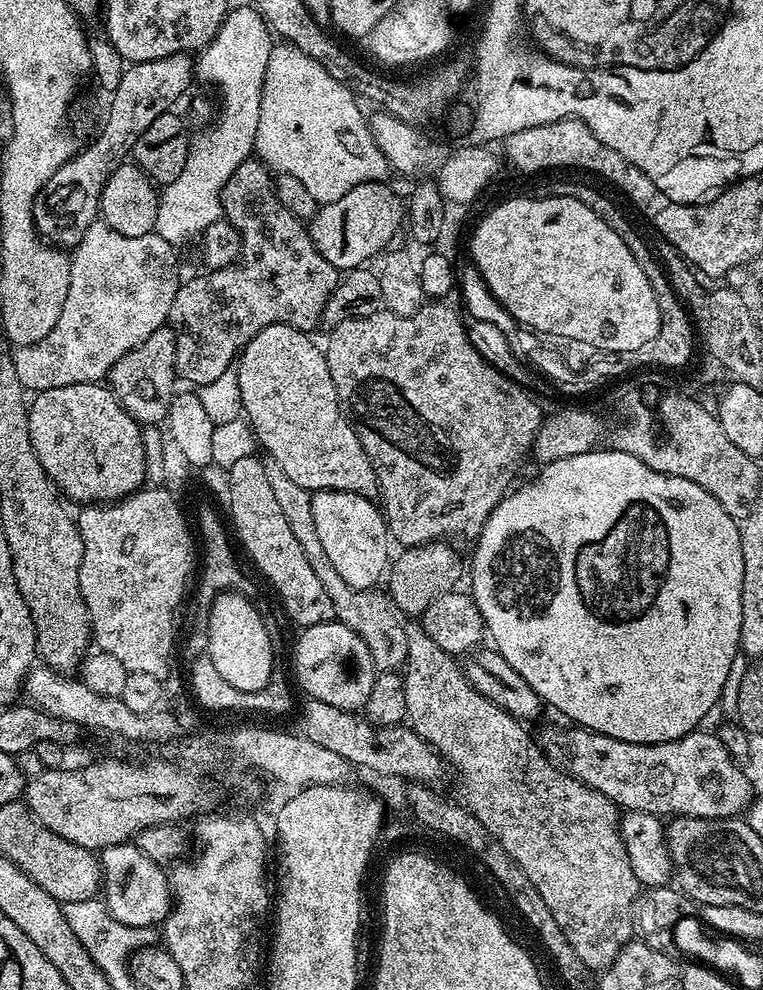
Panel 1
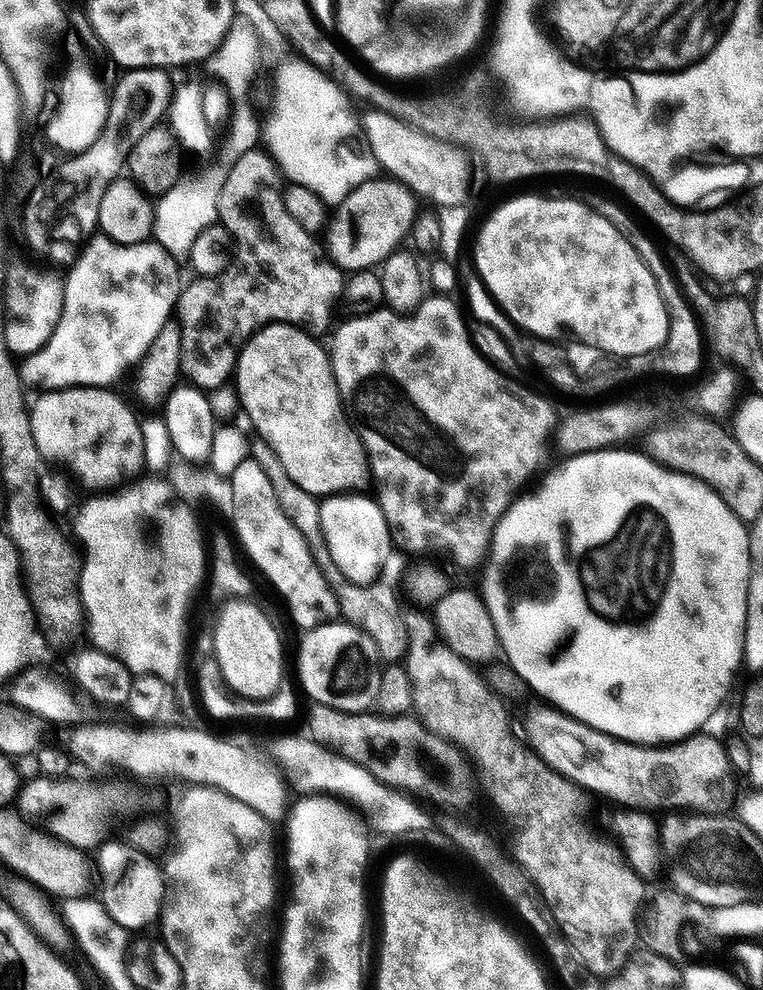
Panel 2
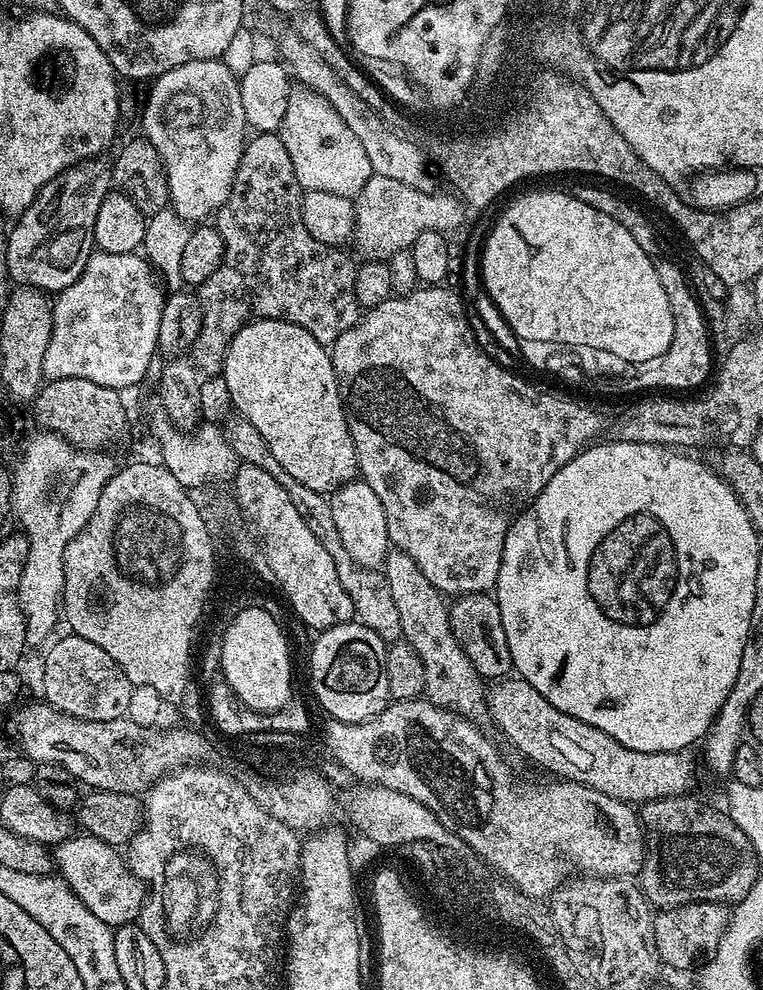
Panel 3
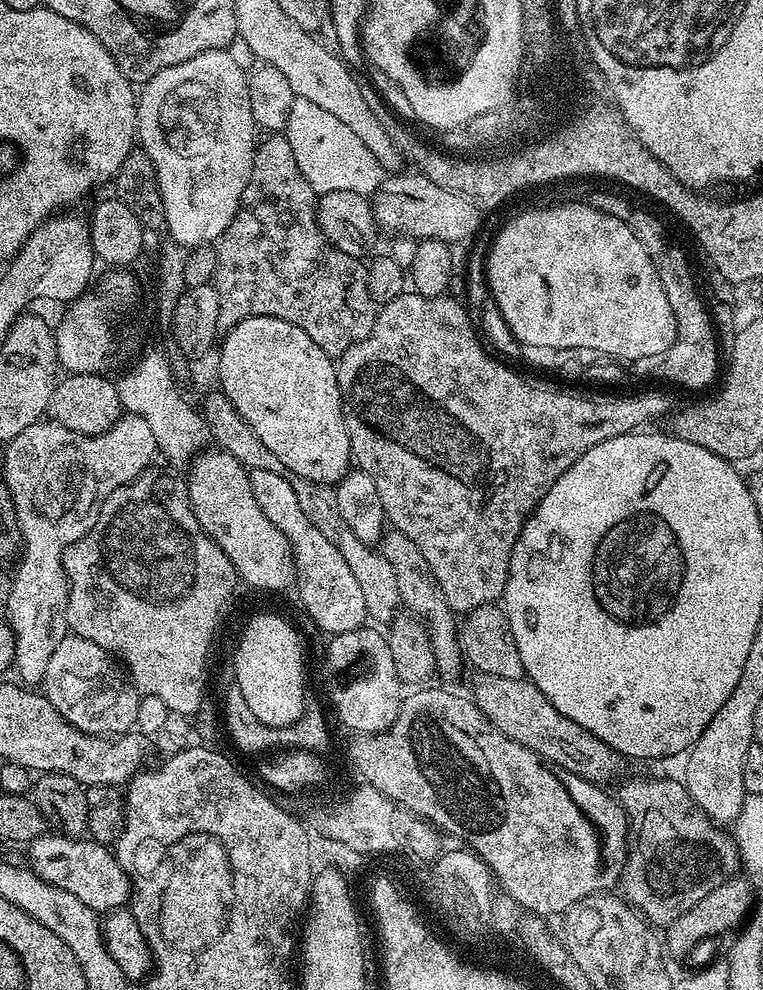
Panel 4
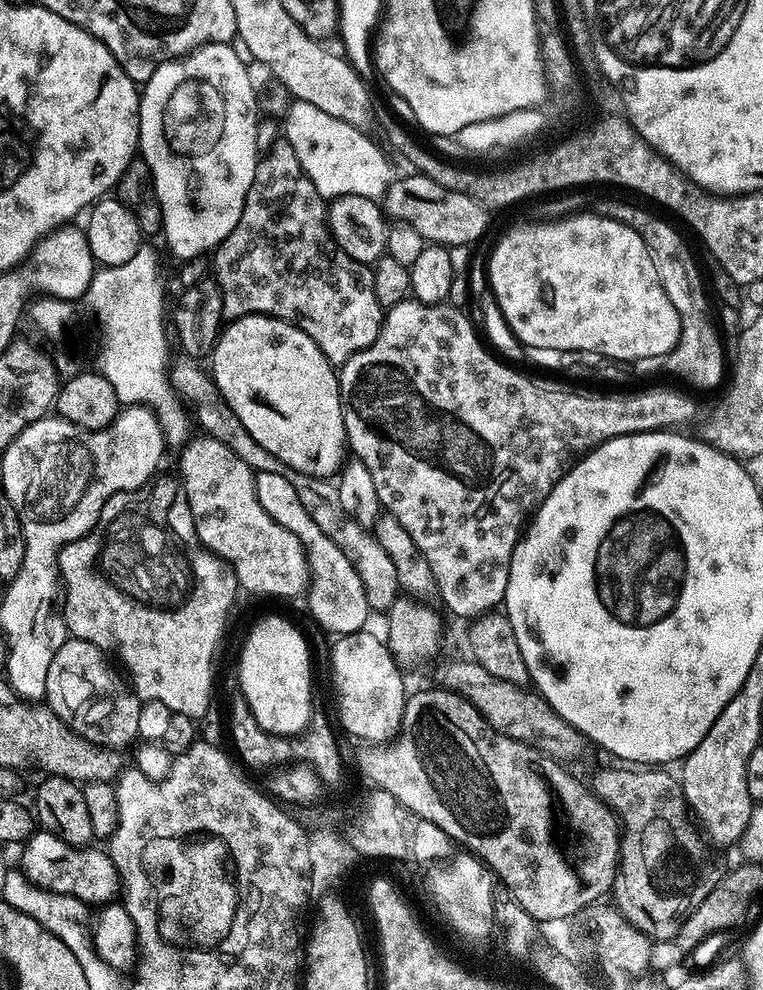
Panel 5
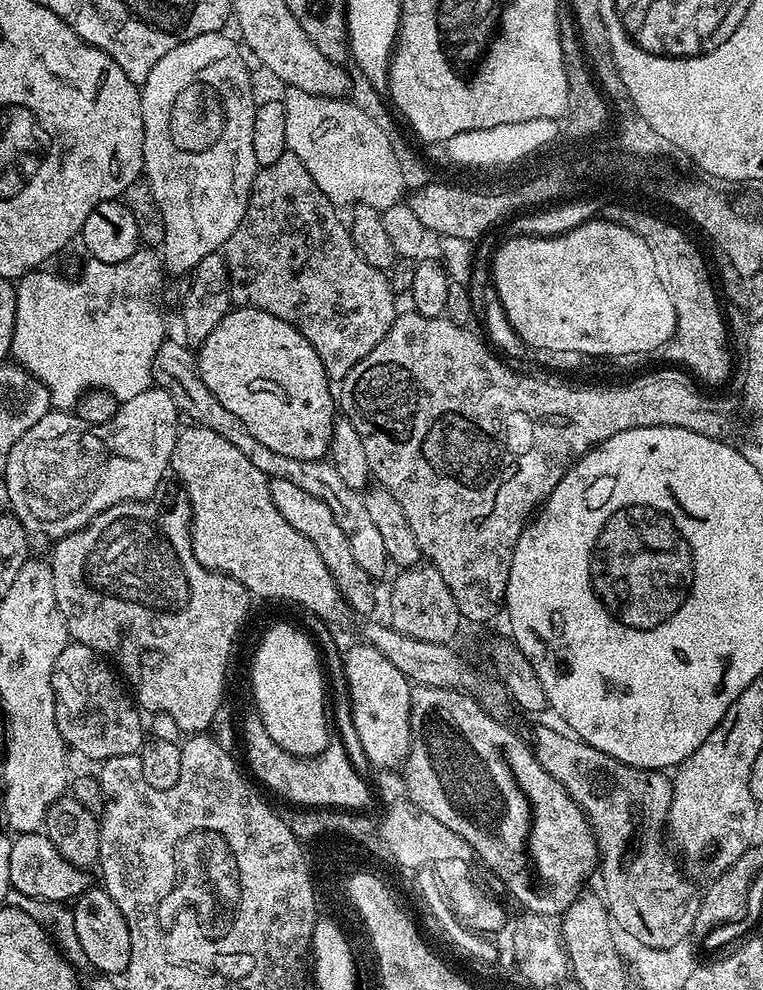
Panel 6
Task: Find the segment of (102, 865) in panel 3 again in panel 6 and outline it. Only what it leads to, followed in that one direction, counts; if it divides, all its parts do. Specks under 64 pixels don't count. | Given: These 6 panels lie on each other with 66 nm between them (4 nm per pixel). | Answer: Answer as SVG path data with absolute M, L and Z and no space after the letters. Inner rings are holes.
M43 831L21 832L12 840L8 879L11 891L26 894L31 900L72 902L89 888L88 876L85 869L66 862L66 858L54 850L54 842L50 842Z

